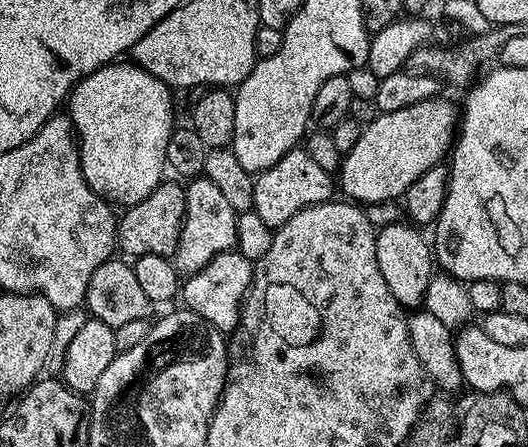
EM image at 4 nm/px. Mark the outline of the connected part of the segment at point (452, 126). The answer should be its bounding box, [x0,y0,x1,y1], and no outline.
[337,97,461,205]

